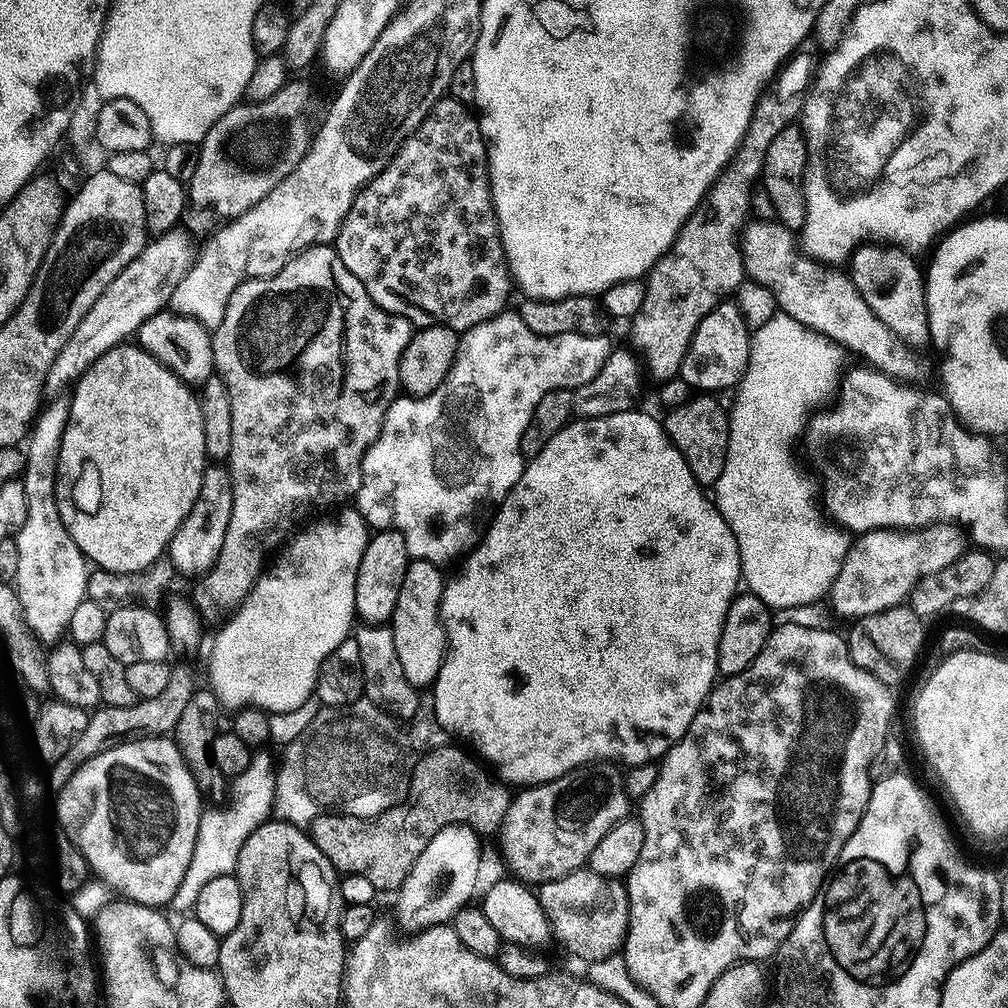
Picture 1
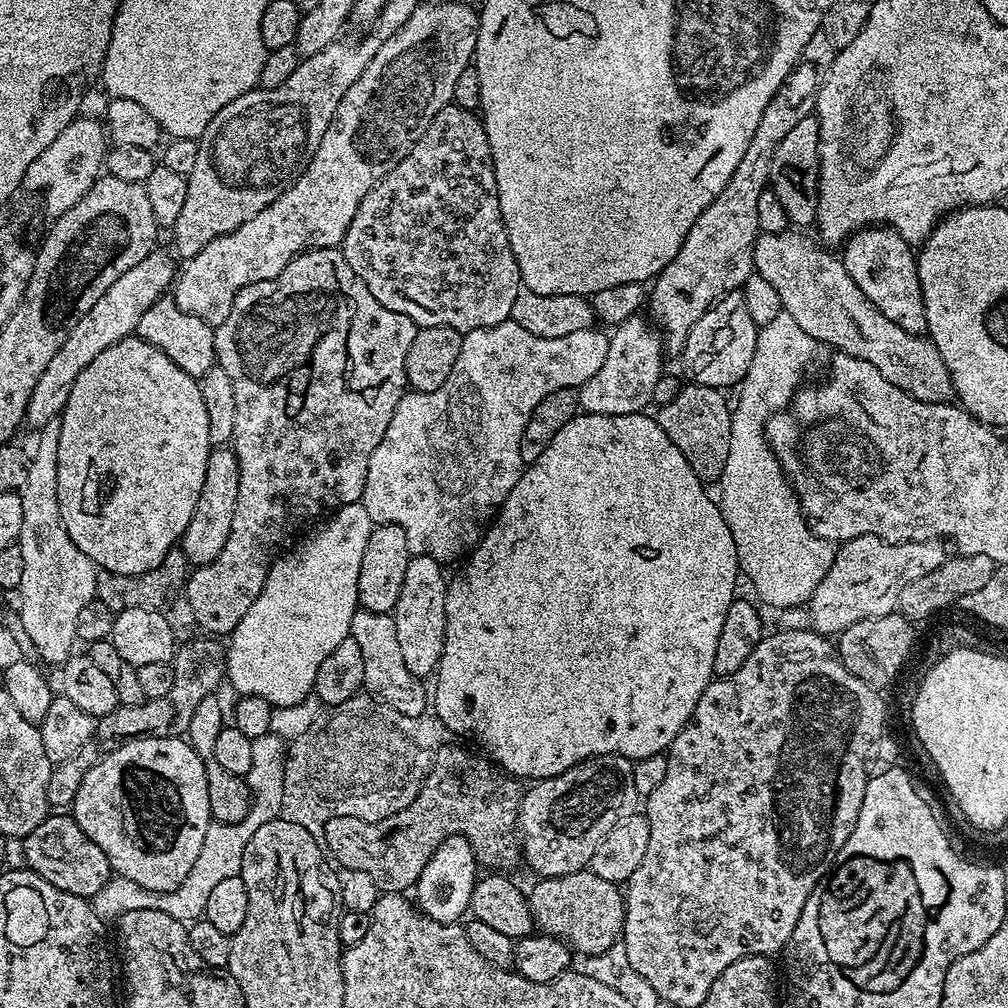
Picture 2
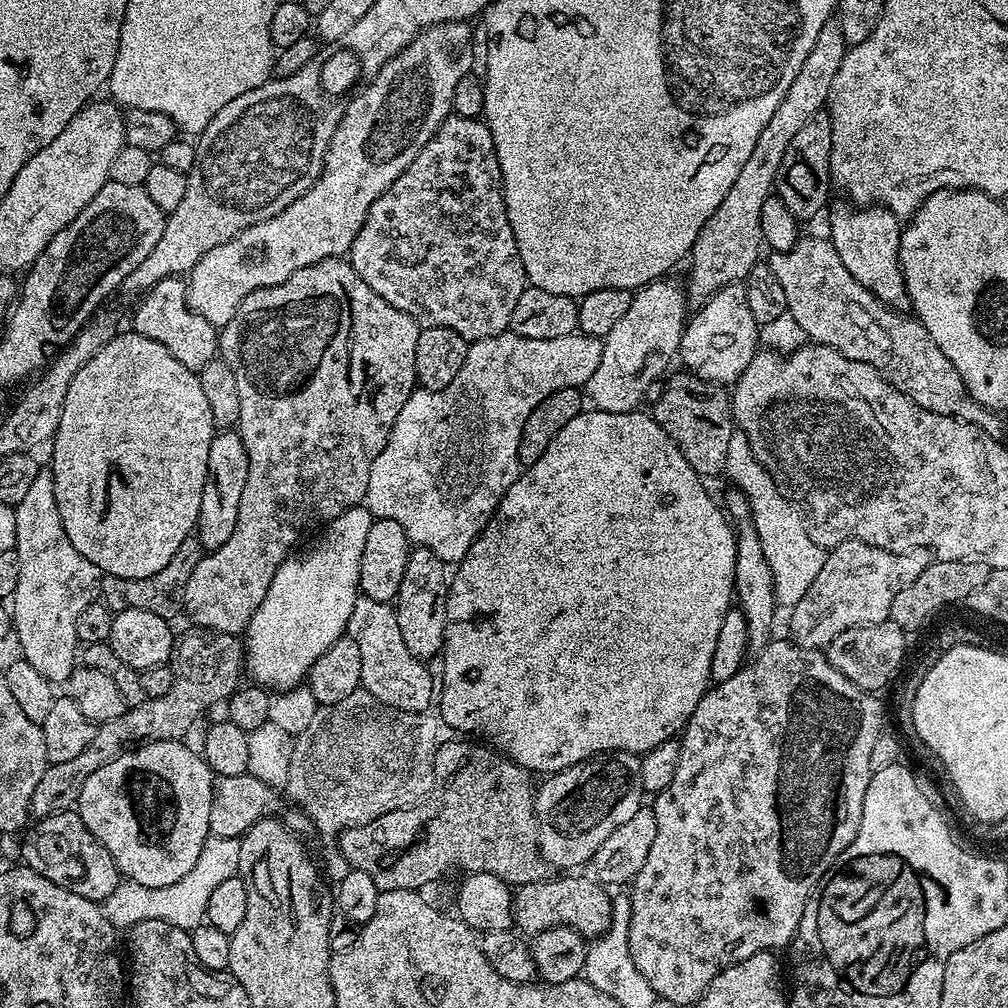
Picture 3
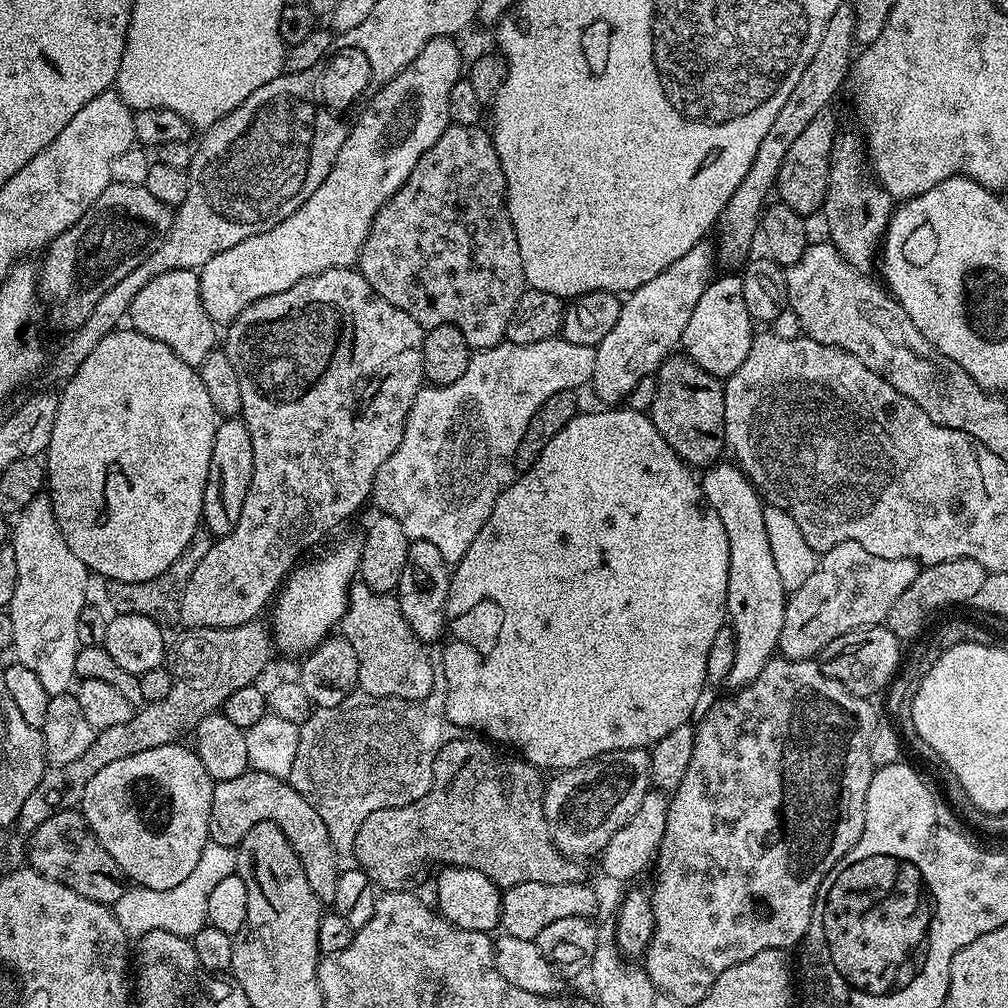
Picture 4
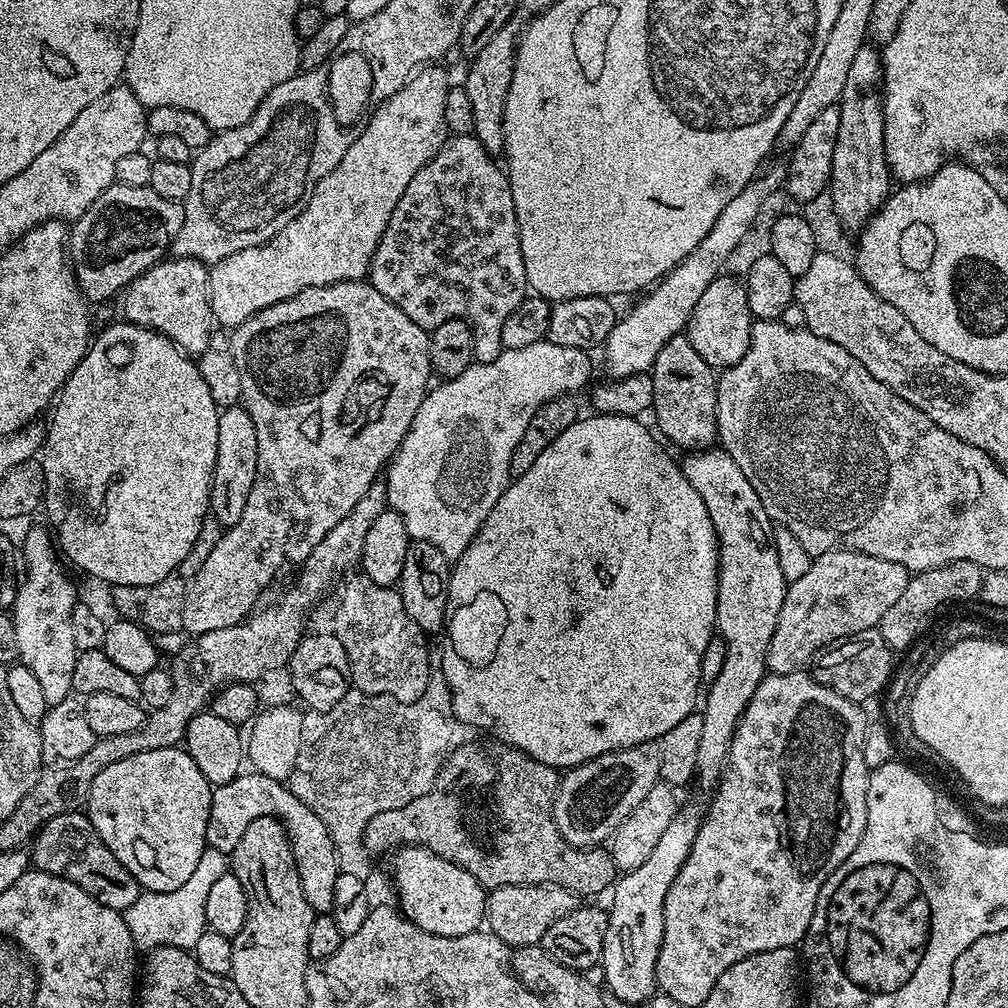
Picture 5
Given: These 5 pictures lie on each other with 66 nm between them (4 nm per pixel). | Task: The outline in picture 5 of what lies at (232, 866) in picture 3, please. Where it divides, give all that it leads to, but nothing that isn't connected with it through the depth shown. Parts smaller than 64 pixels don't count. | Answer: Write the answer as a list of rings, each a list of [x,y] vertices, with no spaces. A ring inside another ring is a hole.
[[[205,847],[204,853],[198,858],[198,867],[194,874],[178,890],[169,892],[141,891],[138,902],[123,912],[124,921],[134,938],[137,949],[151,950],[174,946],[191,950],[196,945],[198,938],[206,931],[206,898],[210,895],[210,889],[218,878],[229,875],[230,860],[225,853]]]

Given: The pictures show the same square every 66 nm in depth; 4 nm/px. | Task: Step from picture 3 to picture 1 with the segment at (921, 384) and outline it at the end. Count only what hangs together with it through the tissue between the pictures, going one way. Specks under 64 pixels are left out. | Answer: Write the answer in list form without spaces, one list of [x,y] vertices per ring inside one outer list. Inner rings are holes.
[[[753,219],[745,223],[738,237],[747,279],[766,286],[774,294],[776,306],[790,318],[802,322],[816,332],[829,336],[838,346],[844,344],[865,356],[878,372],[901,382],[916,382],[920,376],[920,360],[915,351],[904,344],[866,306],[862,294],[854,286],[851,275],[837,267],[821,264],[798,250],[794,234],[776,220]]]

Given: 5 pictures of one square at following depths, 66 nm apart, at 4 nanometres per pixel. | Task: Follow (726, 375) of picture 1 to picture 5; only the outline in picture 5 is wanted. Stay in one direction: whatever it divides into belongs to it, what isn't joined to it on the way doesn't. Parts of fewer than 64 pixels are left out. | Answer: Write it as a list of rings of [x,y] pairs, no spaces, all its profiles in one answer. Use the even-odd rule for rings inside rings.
[[[721,274],[714,282],[710,282],[710,286],[706,286],[702,298],[698,298],[698,306],[694,306],[694,314],[688,319],[686,329],[690,346],[694,346],[698,355],[717,370],[732,368],[740,361],[742,354],[746,354],[754,323],[750,302],[744,289],[745,281],[735,280],[728,275]]]

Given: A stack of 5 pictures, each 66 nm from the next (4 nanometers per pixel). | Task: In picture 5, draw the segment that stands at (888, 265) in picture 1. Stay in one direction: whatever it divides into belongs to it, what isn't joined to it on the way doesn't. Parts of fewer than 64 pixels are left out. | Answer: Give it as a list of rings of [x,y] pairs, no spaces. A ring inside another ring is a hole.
[[[865,46],[858,50],[854,63],[846,77],[846,86],[840,95],[841,122],[838,126],[838,142],[834,142],[834,158],[832,159],[832,179],[830,181],[830,196],[832,192],[832,208],[840,219],[844,228],[849,228],[852,234],[859,233],[860,229],[880,211],[880,207],[888,201],[890,187],[890,173],[888,163],[884,157],[884,61],[881,53],[875,47]]]

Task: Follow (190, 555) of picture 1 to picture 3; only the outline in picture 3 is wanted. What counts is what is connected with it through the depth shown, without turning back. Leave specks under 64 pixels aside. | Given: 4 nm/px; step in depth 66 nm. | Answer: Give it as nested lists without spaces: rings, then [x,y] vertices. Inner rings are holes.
[[[217,431],[210,442],[208,477],[202,490],[202,506],[198,510],[194,533],[201,549],[217,548],[230,539],[230,533],[238,522],[238,505],[242,502],[242,490],[246,490],[246,474],[250,474],[250,466],[246,458],[246,446],[242,446],[239,431]]]

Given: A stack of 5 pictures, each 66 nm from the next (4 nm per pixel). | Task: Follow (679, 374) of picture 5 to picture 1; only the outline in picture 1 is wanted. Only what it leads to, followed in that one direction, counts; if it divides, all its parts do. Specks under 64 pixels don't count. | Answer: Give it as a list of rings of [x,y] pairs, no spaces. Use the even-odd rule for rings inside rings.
[[[696,394],[682,406],[671,409],[668,417],[663,417],[664,431],[668,433],[672,444],[686,458],[686,466],[690,466],[690,474],[694,474],[701,486],[714,486],[722,474],[722,466],[726,466],[726,450],[730,438],[728,425],[729,409],[719,404],[712,394]]]

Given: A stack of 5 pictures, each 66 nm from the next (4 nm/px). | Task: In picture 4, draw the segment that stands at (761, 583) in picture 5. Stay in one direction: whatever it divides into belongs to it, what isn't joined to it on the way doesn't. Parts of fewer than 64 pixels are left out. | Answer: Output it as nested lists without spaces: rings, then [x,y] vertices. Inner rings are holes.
[[[717,462],[703,473],[700,489],[718,514],[730,542],[730,574],[726,582],[727,623],[734,634],[734,663],[726,684],[729,689],[744,688],[770,662],[780,647],[786,593],[774,567],[770,538],[766,538],[765,501],[755,485],[735,463]]]

